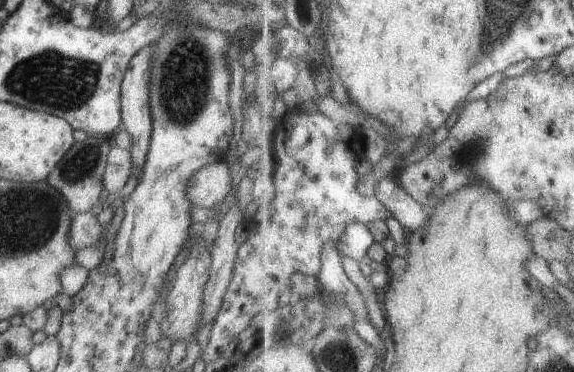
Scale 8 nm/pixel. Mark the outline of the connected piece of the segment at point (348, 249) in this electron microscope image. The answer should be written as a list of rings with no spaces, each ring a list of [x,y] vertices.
[[[359,221],[348,223],[342,237],[336,240],[338,250],[356,261],[367,260],[367,253],[375,242],[374,234],[367,224]]]

